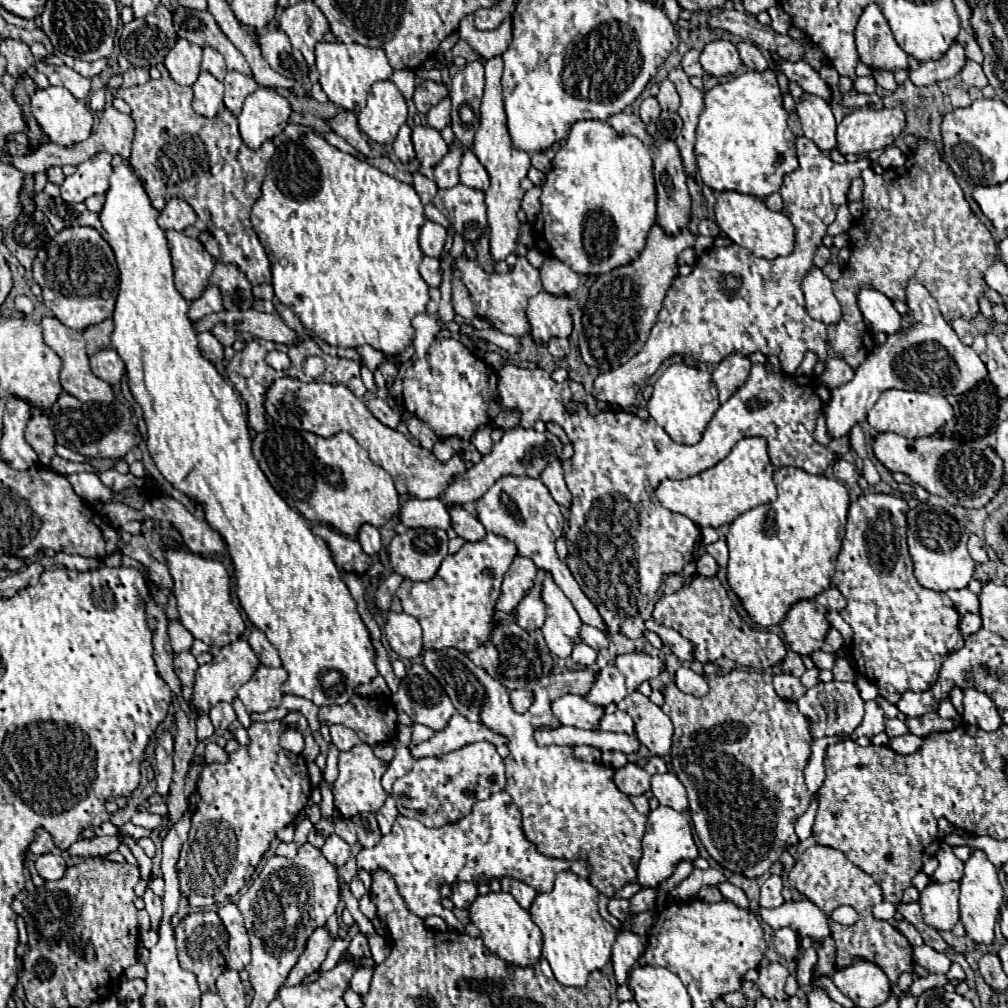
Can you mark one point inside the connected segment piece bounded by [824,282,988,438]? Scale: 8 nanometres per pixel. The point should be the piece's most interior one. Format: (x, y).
(927, 356)

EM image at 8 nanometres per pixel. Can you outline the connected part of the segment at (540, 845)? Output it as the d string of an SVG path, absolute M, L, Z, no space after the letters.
M456 648L424 650L422 664L442 684L460 714L510 738L510 756L504 760L508 780L506 792L514 798L514 804L522 812L526 838L534 842L536 848L548 858L588 860L592 866L590 884L606 896L614 896L614 892L624 884L634 882L636 862L640 862L642 854L640 844L646 828L646 816L640 814L632 806L630 798L616 788L612 780L614 770L604 764L586 764L576 760L572 756L572 748L540 748L532 738L532 730L536 730L536 726L548 726L548 722L552 722L552 726L560 726L550 710L552 698L560 698L564 694L584 696L596 674L588 668L582 668L574 672L554 672L540 678L536 682L534 704L528 712L518 714L508 700L506 686L492 678L484 668L474 666L474 662L464 652Z

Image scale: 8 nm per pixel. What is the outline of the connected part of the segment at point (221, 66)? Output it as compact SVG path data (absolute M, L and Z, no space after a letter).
M204 48L204 58L202 58L202 70L210 72L216 80L224 80L226 76L226 64L220 52L212 50L212 48Z

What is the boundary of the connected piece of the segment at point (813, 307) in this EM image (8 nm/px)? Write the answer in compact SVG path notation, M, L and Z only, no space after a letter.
M812 268L802 282L802 292L806 296L806 310L814 320L824 324L836 324L842 318L840 302L834 296L832 282L822 274L820 268Z

